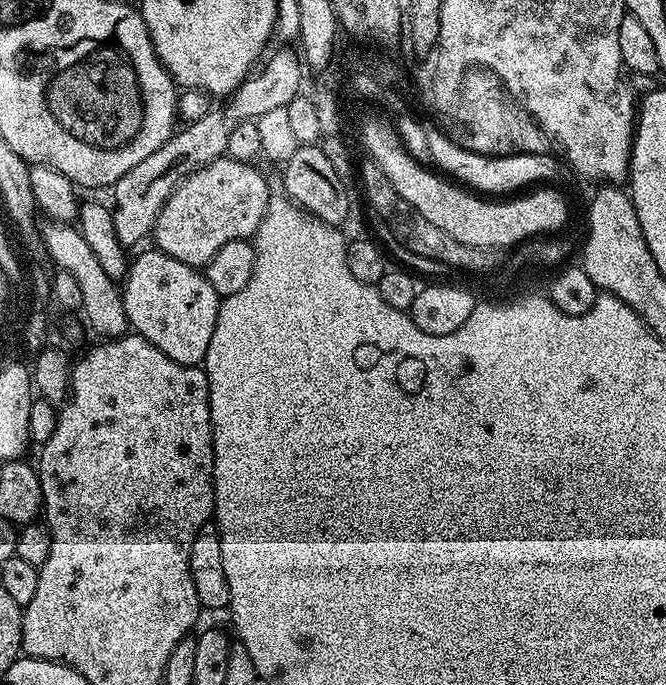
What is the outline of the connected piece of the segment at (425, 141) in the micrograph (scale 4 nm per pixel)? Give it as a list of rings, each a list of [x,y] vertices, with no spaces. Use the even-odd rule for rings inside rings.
[[[406,112],[400,114],[394,123],[394,131],[405,150],[420,163],[427,163],[427,158],[439,171],[456,179],[459,183],[488,196],[506,196],[513,192],[554,179],[560,172],[560,166],[551,153],[514,154],[508,156],[482,155],[465,149],[449,138],[437,123],[429,119],[418,118]]]

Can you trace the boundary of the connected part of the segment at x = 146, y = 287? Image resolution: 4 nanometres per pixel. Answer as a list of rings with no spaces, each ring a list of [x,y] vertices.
[[[151,250],[152,252],[144,252],[140,257],[133,259],[128,266],[128,274],[122,284],[122,291],[124,294],[124,309],[126,310],[126,318],[130,325],[131,331],[137,336],[146,338],[158,350],[162,350],[162,354],[166,354],[170,358],[174,358],[174,362],[179,364],[194,364],[199,365],[204,359],[206,350],[210,346],[210,338],[214,338],[214,326],[218,318],[218,310],[220,309],[220,302],[222,297],[214,290],[214,286],[208,280],[207,275],[203,271],[190,267],[186,262],[178,262],[178,258],[170,258],[170,254],[161,252],[159,250]]]

